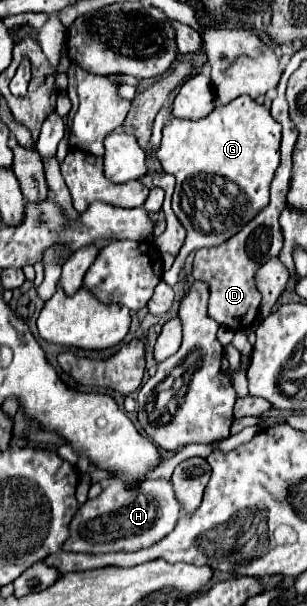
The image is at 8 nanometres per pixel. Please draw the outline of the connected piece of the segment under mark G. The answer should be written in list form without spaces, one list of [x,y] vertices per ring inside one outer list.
[[[237,97],[229,105],[215,107],[205,119],[187,121],[187,119],[171,119],[169,125],[163,127],[161,147],[157,151],[157,159],[163,165],[165,173],[175,175],[177,185],[173,193],[173,211],[181,225],[187,231],[185,245],[177,255],[177,263],[183,263],[191,251],[203,247],[215,247],[231,239],[245,223],[249,223],[265,203],[269,203],[269,183],[281,163],[279,157],[281,143],[281,125],[271,117],[269,109],[259,105],[251,97]]]

